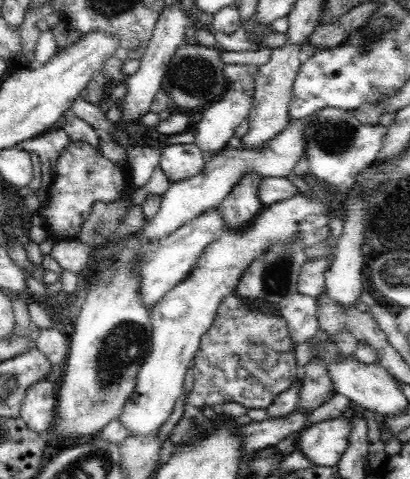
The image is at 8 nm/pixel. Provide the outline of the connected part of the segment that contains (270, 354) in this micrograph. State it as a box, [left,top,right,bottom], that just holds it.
[184,293,299,409]

